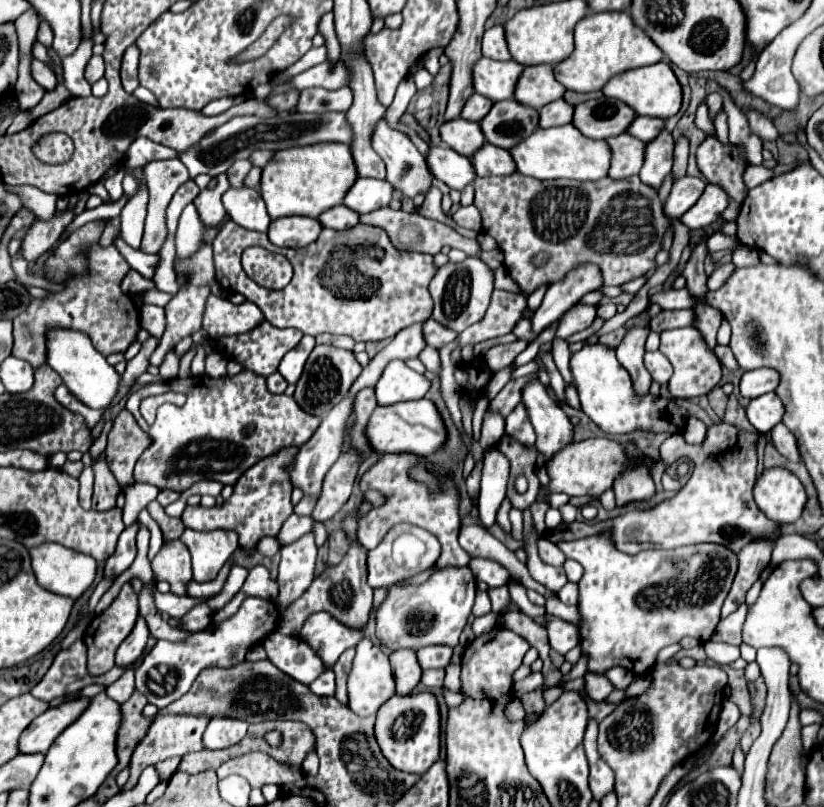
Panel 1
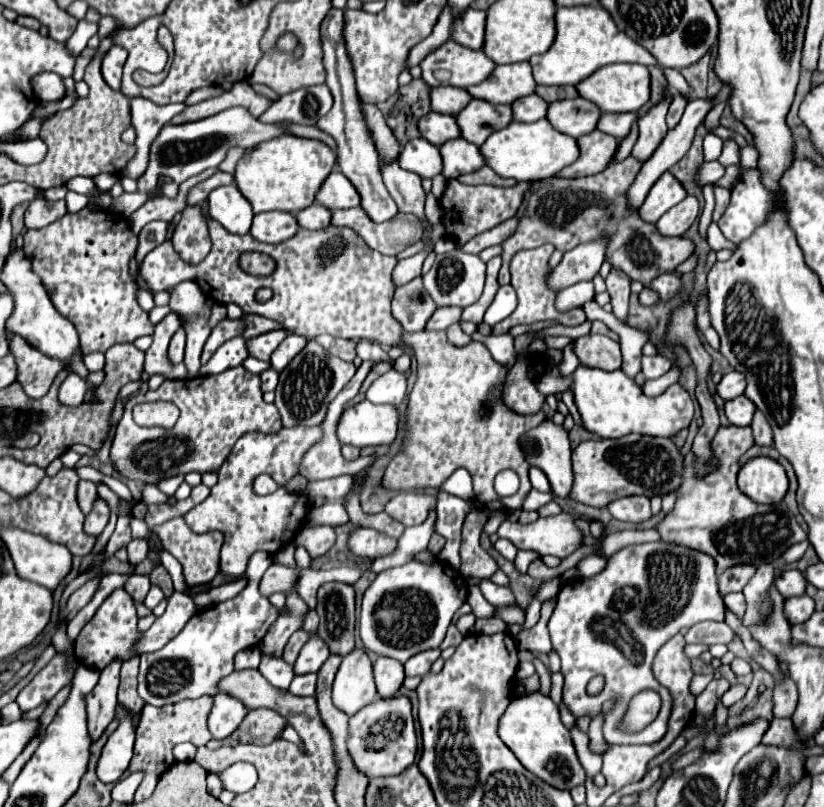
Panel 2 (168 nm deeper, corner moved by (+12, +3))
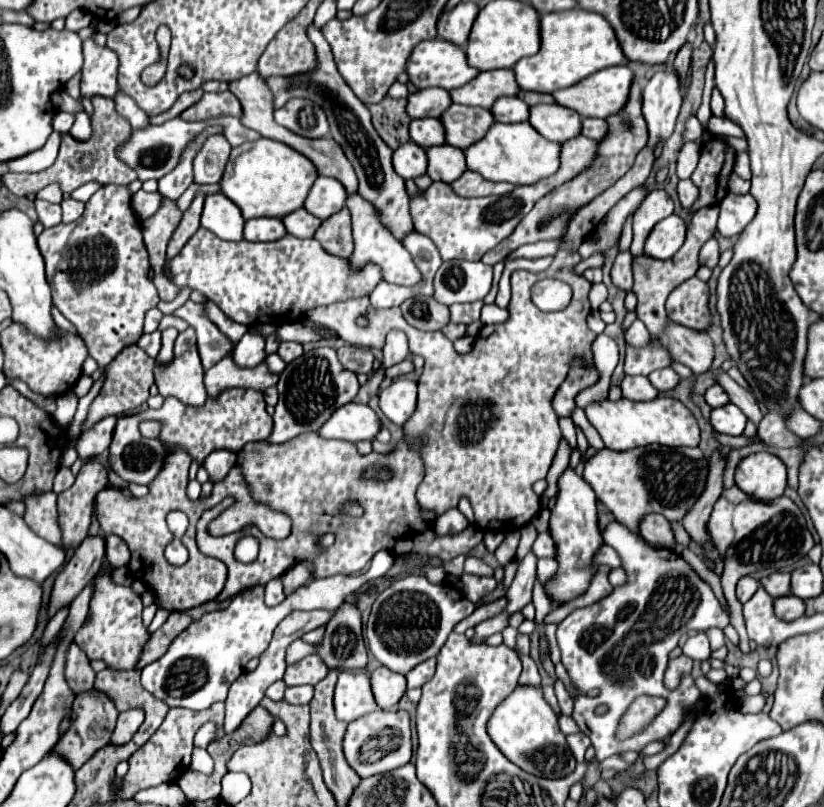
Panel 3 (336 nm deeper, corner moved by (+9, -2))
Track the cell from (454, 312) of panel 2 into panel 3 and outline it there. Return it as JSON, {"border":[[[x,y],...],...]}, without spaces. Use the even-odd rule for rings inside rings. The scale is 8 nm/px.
{"border":[[[474,301],[474,303],[460,303],[460,305],[452,305],[450,307],[450,323],[474,323],[480,319],[480,309],[482,309],[482,301]]]}

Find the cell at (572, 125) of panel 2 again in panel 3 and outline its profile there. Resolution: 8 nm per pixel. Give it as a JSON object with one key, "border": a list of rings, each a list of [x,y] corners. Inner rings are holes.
{"border":[[[534,105],[530,107],[530,123],[542,137],[564,143],[580,135],[582,117],[562,105]]]}

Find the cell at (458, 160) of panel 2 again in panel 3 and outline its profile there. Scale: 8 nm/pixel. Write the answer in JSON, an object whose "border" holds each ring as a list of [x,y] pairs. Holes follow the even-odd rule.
{"border":[[[452,145],[430,147],[426,153],[428,153],[428,175],[432,177],[432,181],[452,183],[468,169],[464,151]]]}

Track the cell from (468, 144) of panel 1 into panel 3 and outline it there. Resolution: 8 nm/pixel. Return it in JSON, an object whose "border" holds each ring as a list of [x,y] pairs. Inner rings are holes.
{"border":[[[412,119],[410,137],[420,147],[434,147],[446,143],[444,125],[440,119]]]}

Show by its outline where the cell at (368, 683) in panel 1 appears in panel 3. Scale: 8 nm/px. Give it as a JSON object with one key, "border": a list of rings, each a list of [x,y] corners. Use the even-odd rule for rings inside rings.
{"border":[[[342,671],[338,675],[334,709],[340,721],[356,721],[358,717],[378,709],[370,685],[370,677],[364,671]]]}

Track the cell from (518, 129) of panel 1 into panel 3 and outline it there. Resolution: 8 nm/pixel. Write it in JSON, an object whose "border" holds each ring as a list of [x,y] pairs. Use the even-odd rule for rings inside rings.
{"border":[[[452,105],[440,117],[446,129],[446,141],[460,149],[474,145],[480,141],[494,123],[492,111],[482,107],[466,107],[466,105]]]}

